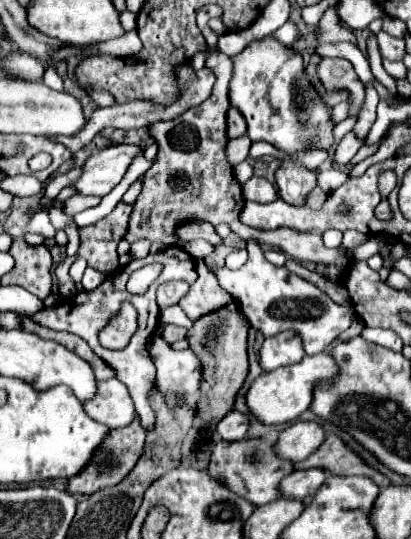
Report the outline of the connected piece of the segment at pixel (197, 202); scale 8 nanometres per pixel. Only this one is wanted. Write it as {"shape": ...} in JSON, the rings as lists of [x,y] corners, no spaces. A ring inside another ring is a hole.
{"shape":[[[214,54],[206,60],[206,68],[216,74],[216,84],[212,96],[196,108],[186,110],[184,114],[154,122],[148,126],[150,138],[158,144],[158,160],[156,164],[144,174],[144,188],[138,200],[134,202],[130,234],[126,240],[132,244],[136,240],[148,238],[152,242],[176,244],[174,230],[186,220],[206,220],[214,226],[228,224],[234,234],[244,240],[256,240],[258,244],[276,246],[290,258],[298,262],[324,262],[334,264],[342,272],[350,266],[350,260],[344,250],[326,248],[322,242],[322,234],[316,232],[294,232],[288,228],[280,228],[274,232],[254,230],[240,222],[240,210],[244,208],[242,188],[234,178],[234,172],[226,160],[224,146],[228,142],[226,136],[226,110],[230,108],[228,102],[228,82],[232,78],[232,60],[222,54]]]}

